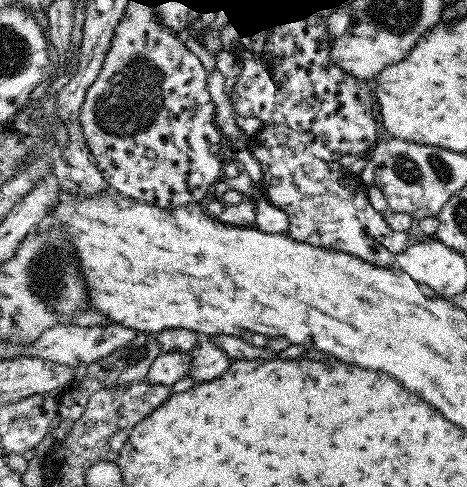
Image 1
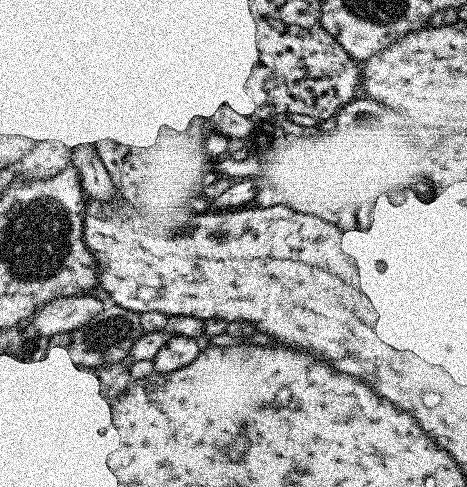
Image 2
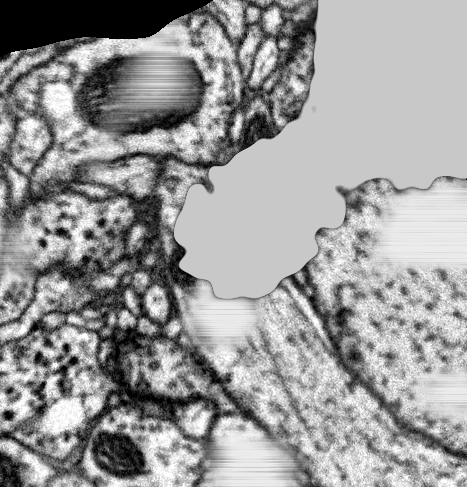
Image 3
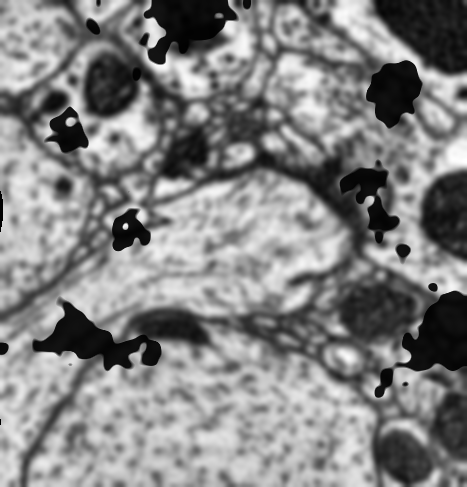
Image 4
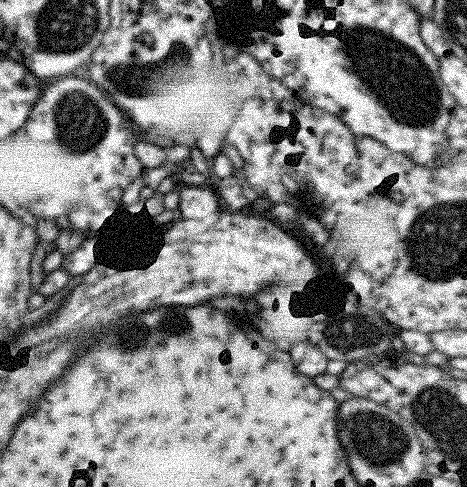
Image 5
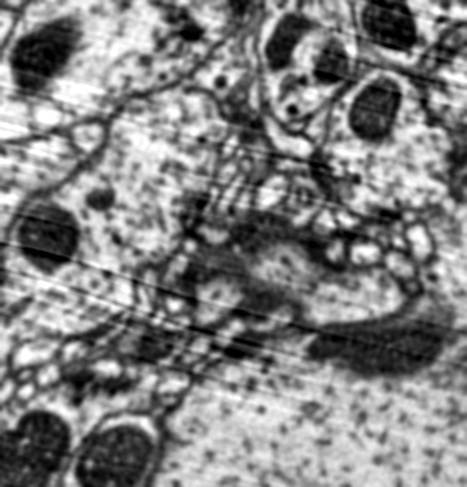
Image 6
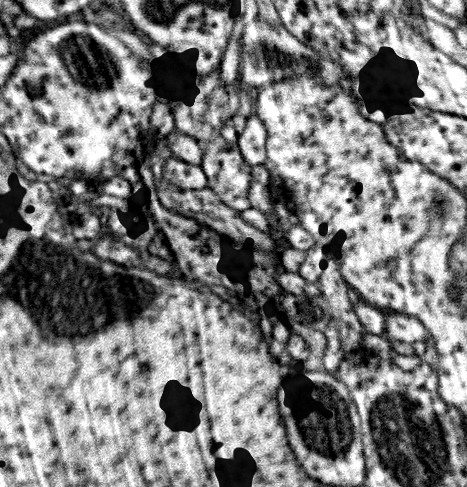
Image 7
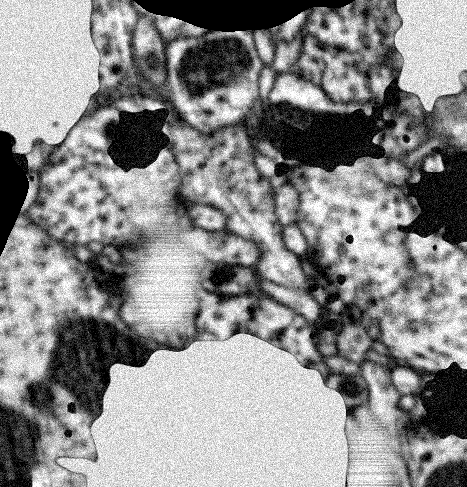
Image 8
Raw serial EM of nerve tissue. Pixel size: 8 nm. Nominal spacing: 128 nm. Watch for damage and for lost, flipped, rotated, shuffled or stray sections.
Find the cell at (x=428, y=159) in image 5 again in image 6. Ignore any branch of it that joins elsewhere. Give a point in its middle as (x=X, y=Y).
(x=85, y=139)

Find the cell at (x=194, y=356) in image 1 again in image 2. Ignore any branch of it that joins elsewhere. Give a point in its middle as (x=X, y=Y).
(x=179, y=352)

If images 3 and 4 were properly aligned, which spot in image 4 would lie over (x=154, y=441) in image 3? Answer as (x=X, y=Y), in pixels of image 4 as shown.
(x=118, y=133)

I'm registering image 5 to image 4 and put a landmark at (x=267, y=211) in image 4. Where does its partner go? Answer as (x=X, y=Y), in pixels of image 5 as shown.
(x=270, y=243)

